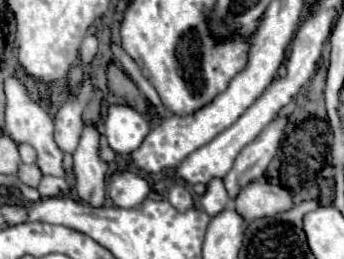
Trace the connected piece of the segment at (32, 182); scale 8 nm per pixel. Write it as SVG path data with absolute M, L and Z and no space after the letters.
M26 163L20 165L18 173L20 173L20 181L24 185L30 185L30 187L36 187L36 177L42 177L42 173L36 165L26 165Z

